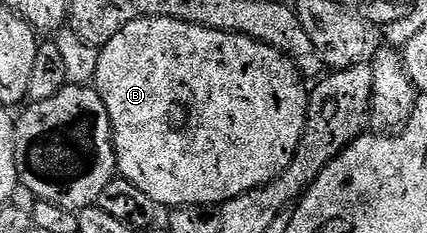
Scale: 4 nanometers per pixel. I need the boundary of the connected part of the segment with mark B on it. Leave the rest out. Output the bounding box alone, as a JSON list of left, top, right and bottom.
[92,17,310,207]

